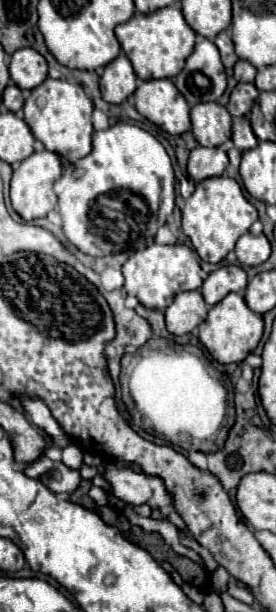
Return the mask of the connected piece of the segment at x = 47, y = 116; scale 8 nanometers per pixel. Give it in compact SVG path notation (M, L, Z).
M47 77L39 87L31 91L31 95L25 101L23 111L25 111L25 123L31 127L33 135L49 151L69 159L71 163L89 155L91 135L93 135L93 125L91 125L93 103L79 83Z

